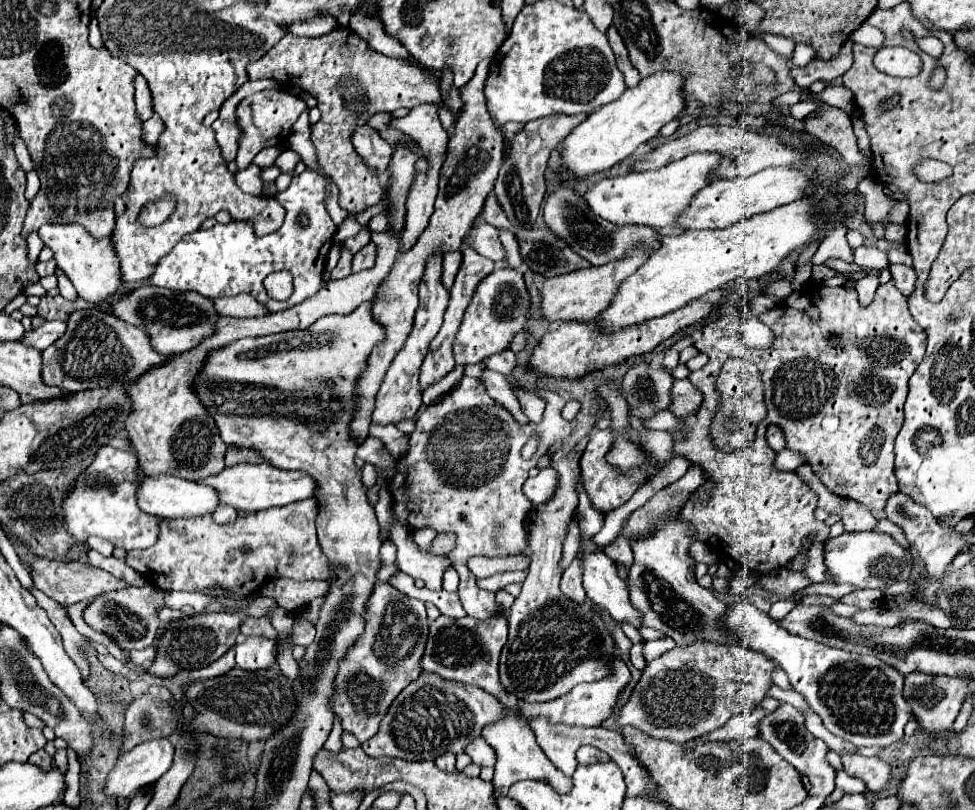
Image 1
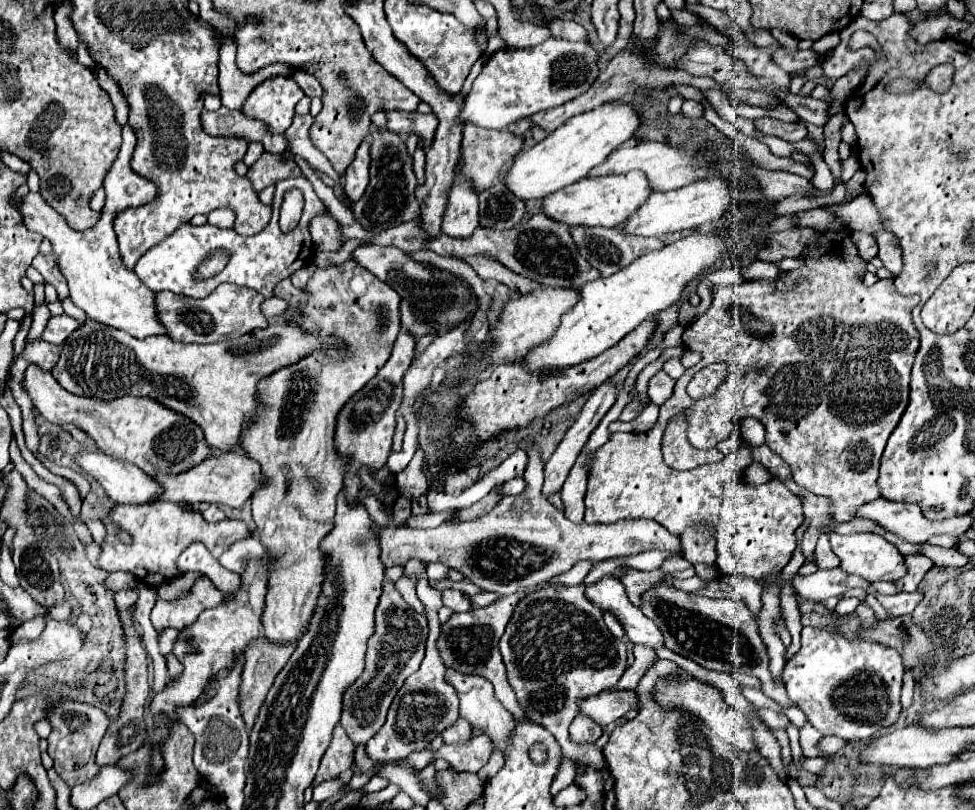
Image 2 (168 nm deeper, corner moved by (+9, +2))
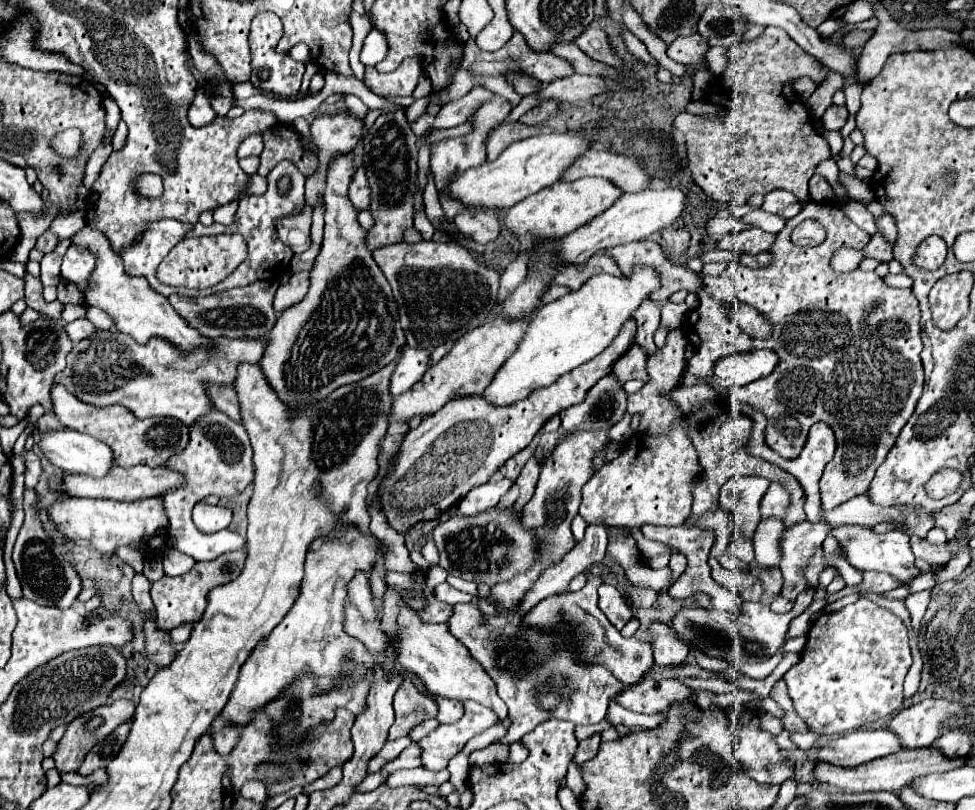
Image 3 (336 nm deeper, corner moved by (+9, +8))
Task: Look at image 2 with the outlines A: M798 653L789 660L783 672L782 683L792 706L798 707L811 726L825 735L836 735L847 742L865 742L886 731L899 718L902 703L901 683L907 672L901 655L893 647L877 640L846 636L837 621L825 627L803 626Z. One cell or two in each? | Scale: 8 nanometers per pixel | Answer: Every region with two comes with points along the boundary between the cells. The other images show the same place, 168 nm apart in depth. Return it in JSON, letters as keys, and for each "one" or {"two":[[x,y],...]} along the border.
{"A":"one"}

